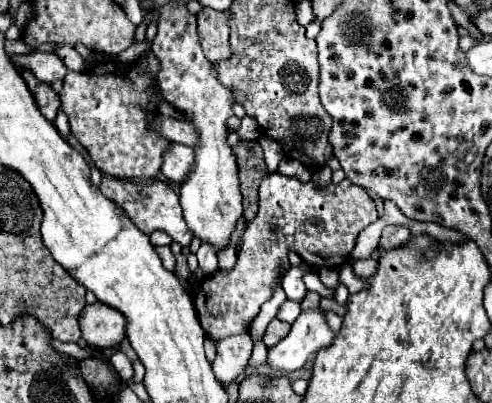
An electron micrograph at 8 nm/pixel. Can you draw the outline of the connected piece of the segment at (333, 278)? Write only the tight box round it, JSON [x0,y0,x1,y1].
[318,267,338,289]

